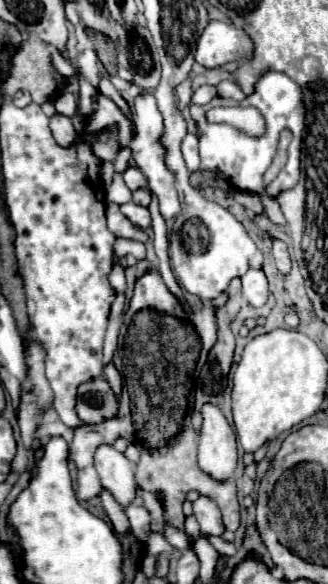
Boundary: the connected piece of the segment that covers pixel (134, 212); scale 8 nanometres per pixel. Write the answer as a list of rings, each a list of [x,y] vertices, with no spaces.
[[[126,202],[126,204],[120,206],[120,212],[122,212],[126,218],[130,218],[134,224],[144,226],[144,228],[150,228],[150,212],[148,212],[148,208],[138,206],[138,204],[134,204],[134,202]]]

